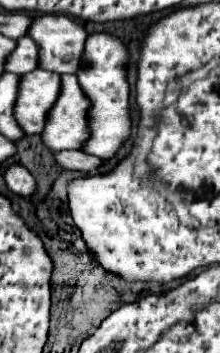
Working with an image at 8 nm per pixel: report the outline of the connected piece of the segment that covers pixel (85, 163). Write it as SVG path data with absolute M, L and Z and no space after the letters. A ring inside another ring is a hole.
M58 151L54 155L56 155L56 161L66 169L82 171L82 173L94 173L94 175L98 175L98 169L104 163L100 157L88 155L84 151Z

